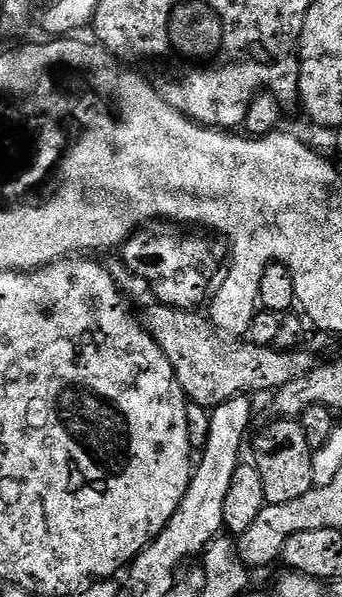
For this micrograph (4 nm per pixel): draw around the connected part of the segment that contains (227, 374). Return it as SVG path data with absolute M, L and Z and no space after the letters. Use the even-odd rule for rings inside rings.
M152 305L143 313L145 328L155 344L163 348L167 360L171 360L186 399L195 405L214 408L233 397L252 395L252 390L275 392L283 384L291 384L291 380L311 372L315 365L314 355L304 348L279 350L257 346L252 340L234 340L222 334L204 313Z

